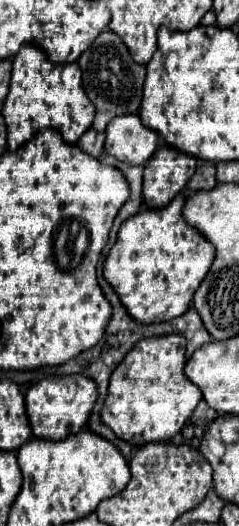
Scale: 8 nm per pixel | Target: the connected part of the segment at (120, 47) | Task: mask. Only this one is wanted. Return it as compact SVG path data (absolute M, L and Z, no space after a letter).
M112 31L100 33L94 45L90 45L86 53L82 53L78 65L82 69L82 87L96 107L96 119L92 125L96 131L104 131L108 121L118 115L132 115L138 111L138 105L142 101L146 67L132 61L126 45L120 41L118 35L114 35Z

